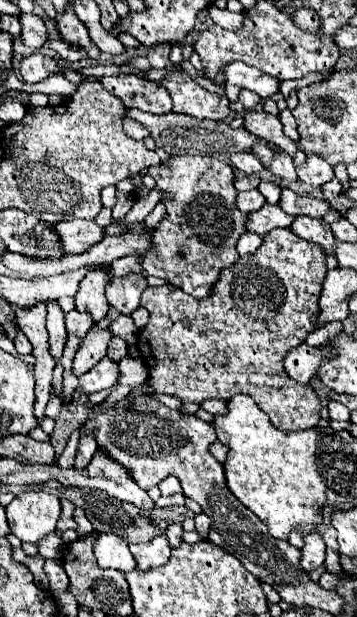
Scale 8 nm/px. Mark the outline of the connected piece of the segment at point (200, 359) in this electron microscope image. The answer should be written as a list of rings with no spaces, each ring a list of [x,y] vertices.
[[[276,228],[264,236],[262,246],[254,254],[242,256],[240,262],[220,272],[220,280],[216,280],[206,300],[196,300],[172,284],[148,286],[140,304],[150,312],[150,322],[138,334],[138,350],[150,368],[154,390],[196,404],[212,398],[230,400],[236,394],[244,394],[250,396],[282,432],[316,426],[322,410],[320,398],[310,384],[298,384],[288,378],[284,358],[318,328],[318,300],[328,272],[326,258],[326,252],[322,252],[318,244],[302,240],[292,230]]]

